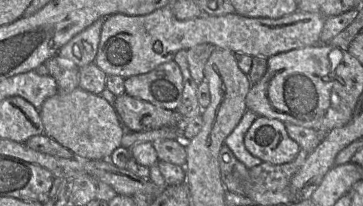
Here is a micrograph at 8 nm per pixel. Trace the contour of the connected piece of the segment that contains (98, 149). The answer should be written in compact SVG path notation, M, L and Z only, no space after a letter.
M79 87L69 93L56 93L47 98L40 110L44 135L52 138L74 155L90 159L108 159L121 146L122 124L114 107L100 95Z

